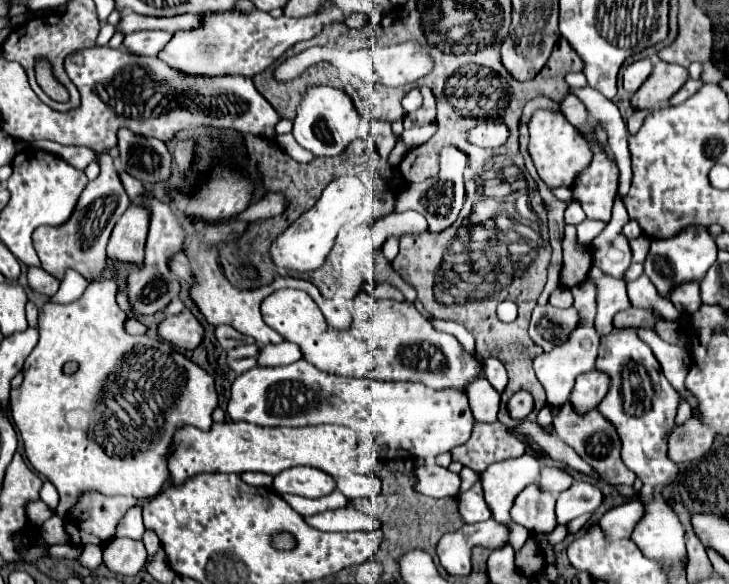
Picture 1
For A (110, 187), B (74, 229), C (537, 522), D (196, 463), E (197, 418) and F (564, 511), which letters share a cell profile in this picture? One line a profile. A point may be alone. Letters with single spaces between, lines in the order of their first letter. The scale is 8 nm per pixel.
A B
C
D
E
F

